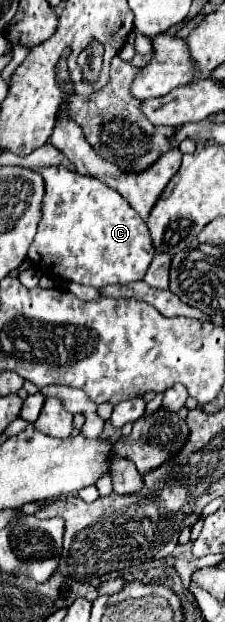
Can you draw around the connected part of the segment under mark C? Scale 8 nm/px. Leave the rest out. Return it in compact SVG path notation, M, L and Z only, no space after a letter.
M35 167L33 171L45 181L41 221L29 247L29 261L37 269L95 289L143 279L155 255L151 235L145 221L117 191L65 167Z

